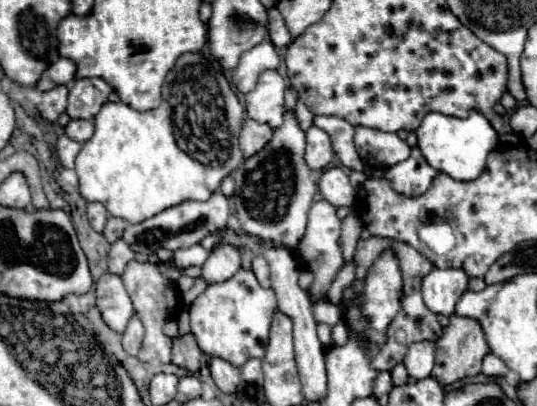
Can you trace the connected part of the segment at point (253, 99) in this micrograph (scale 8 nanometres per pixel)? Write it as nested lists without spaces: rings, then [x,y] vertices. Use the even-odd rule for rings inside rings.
[[[267,70],[259,76],[255,90],[245,96],[247,102],[247,116],[259,120],[261,124],[271,124],[271,128],[279,128],[283,124],[283,92],[285,80],[279,76],[277,70]]]

